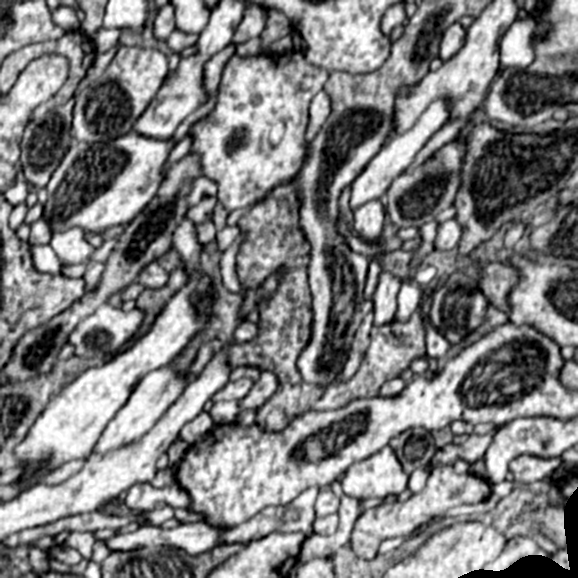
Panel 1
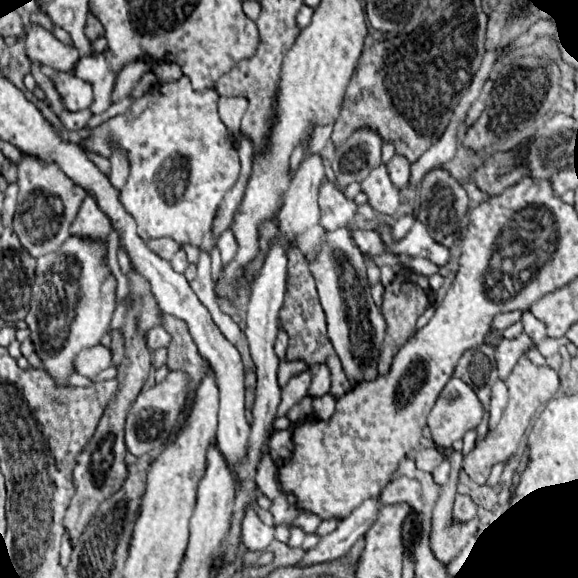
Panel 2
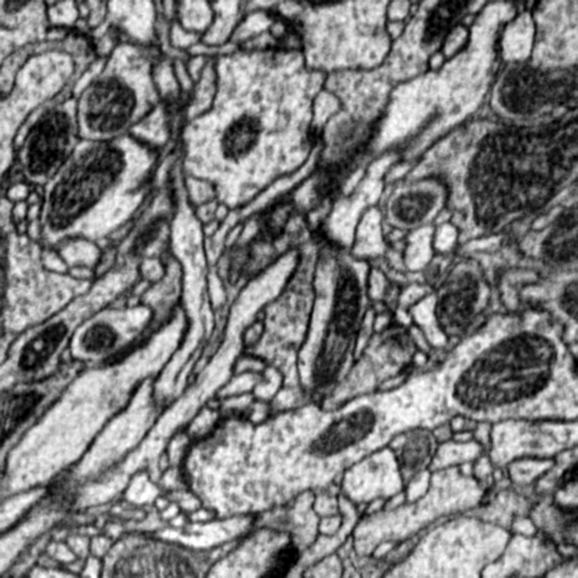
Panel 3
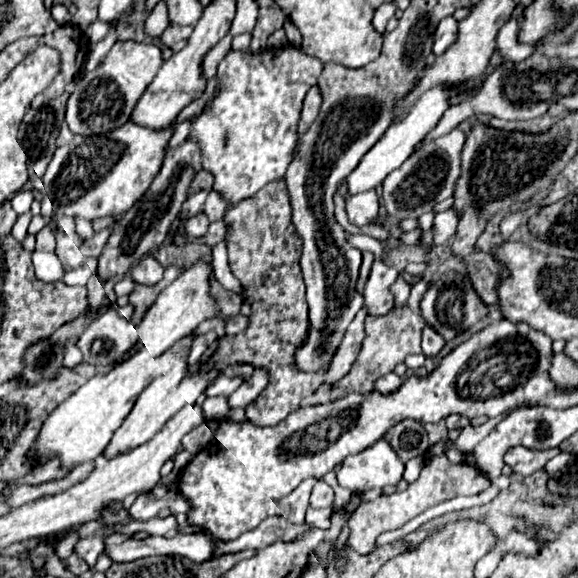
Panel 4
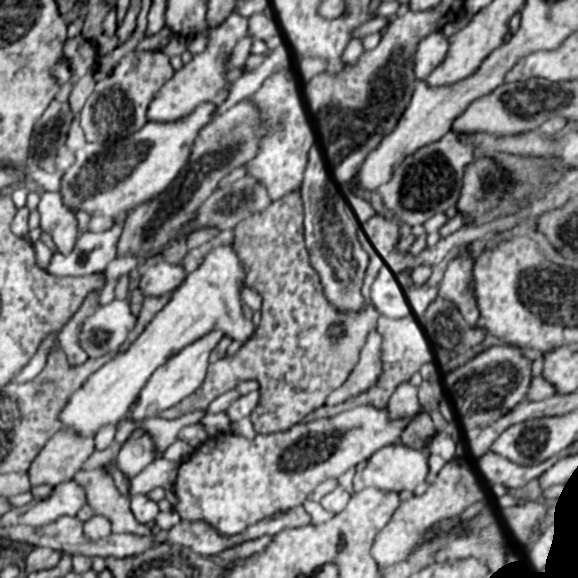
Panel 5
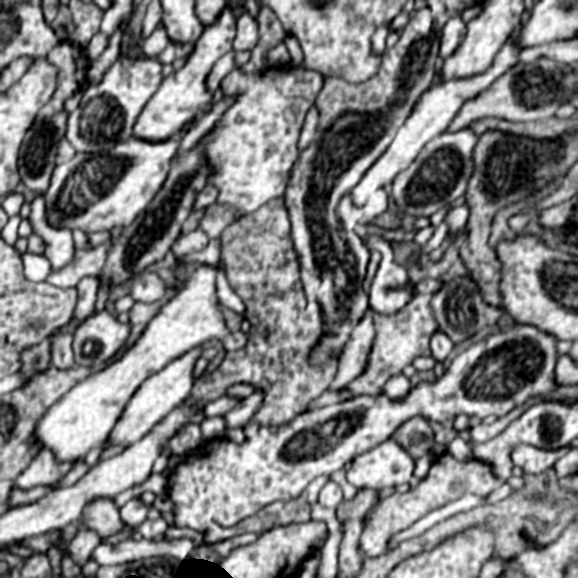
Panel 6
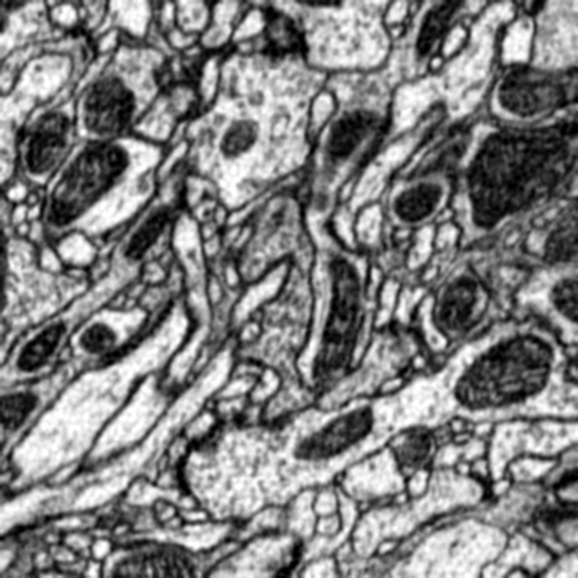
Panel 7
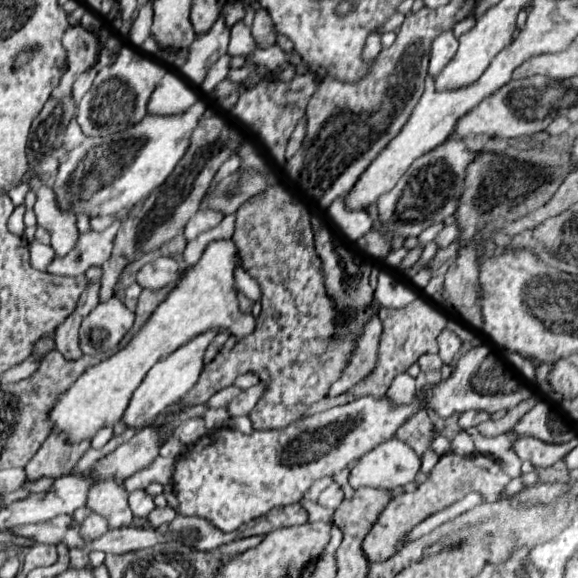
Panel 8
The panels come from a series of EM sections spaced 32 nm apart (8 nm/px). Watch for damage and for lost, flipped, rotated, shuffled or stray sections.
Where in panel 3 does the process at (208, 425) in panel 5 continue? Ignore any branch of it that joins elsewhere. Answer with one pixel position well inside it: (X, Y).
(238, 405)

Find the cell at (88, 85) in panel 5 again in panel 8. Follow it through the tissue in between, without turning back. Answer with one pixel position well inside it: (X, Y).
(83, 83)

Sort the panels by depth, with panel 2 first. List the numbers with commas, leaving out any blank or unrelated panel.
2, 3, 7, 1, 4, 6, 8, 5

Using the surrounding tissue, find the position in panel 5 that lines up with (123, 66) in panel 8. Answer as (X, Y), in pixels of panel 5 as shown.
(123, 74)

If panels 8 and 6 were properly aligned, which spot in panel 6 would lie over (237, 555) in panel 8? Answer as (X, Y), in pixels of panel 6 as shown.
(237, 552)

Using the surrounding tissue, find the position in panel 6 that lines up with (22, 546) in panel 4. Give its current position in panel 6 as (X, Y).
(13, 547)

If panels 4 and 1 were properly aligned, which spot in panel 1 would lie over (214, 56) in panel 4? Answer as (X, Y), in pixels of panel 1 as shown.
(219, 63)

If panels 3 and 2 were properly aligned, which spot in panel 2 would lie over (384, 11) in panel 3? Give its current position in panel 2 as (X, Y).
(235, 0)

